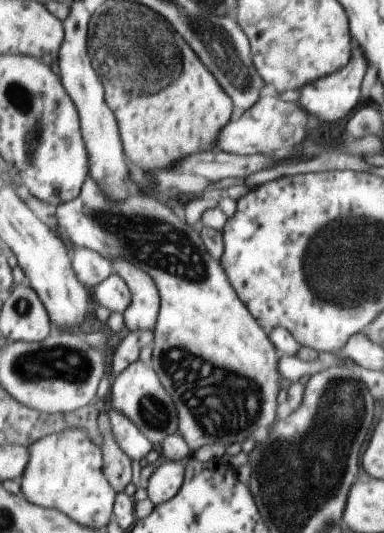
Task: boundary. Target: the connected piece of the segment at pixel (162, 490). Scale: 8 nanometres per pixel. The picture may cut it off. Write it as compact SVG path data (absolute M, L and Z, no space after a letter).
M167 460L152 475L147 489L150 499L157 506L180 495L188 477L187 467L177 460Z

